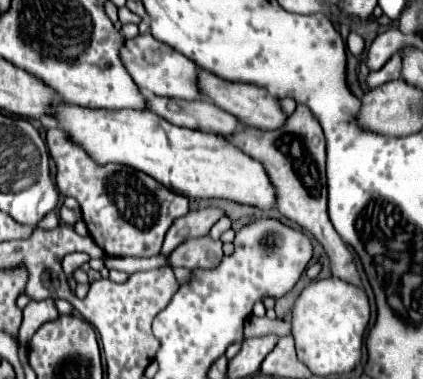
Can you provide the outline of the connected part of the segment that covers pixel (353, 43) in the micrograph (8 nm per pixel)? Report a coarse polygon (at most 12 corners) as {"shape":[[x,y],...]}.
{"shape":[[351,32],[346,40],[347,49],[355,56],[365,50],[364,39]]}

